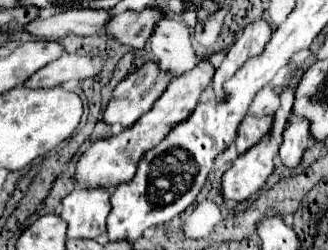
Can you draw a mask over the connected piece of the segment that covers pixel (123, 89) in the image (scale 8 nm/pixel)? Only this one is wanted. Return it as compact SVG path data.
M144 61L142 67L132 71L114 89L114 97L104 111L104 121L110 125L120 123L124 127L130 127L146 111L150 111L170 79L172 73L160 69L156 61Z

